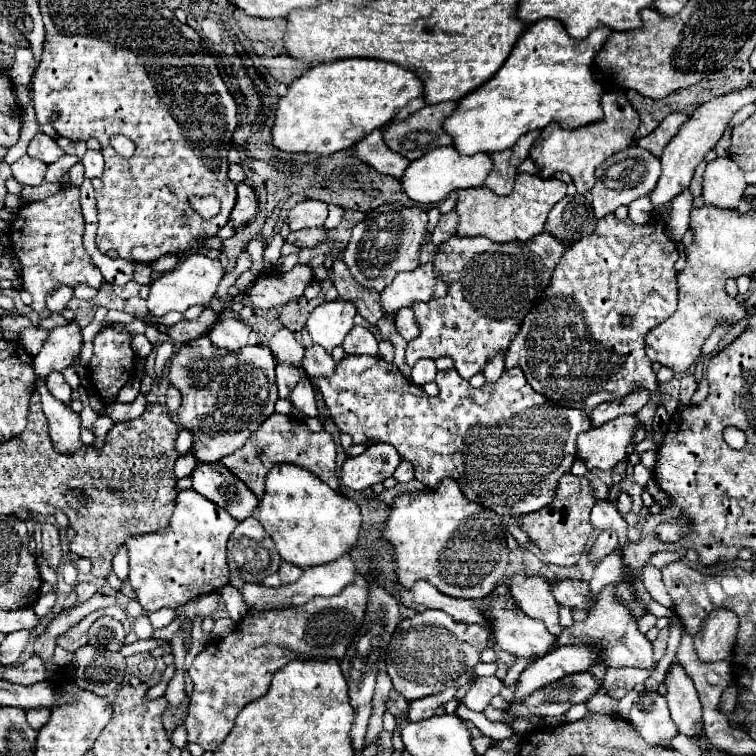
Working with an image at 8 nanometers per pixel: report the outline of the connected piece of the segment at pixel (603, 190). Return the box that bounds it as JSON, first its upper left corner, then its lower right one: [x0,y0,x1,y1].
[591,145,661,219]

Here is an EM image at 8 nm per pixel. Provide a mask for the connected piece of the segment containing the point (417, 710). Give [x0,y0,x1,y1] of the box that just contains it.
[409,687,457,721]

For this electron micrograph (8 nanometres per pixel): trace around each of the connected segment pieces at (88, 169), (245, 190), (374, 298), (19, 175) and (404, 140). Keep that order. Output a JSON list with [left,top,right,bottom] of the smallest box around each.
[[81,151,103,177],[231,183,257,229],[333,257,383,325],[11,155,47,185],[385,101,457,161]]

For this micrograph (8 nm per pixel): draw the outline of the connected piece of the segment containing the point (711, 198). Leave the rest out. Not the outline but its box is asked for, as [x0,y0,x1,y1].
[703,157,747,209]

